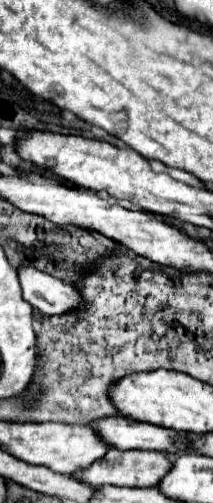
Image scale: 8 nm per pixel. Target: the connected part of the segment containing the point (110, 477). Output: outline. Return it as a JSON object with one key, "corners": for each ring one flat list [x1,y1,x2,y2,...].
{"corners":[[111,449,105,455,105,459,93,463,81,475,77,473,77,477,83,479,85,483,91,483,93,487,101,487,101,485,157,487,157,483,161,483,161,479,169,473,169,467,173,467,173,461,159,451,119,451,119,449]]}

